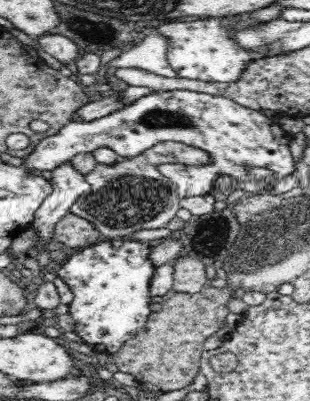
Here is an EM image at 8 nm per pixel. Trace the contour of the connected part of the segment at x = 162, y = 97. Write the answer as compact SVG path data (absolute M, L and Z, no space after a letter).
M174 90L174 91L152 91L134 102L125 105L119 110L104 117L84 122L70 120L60 129L57 135L52 135L42 139L36 148L29 151L27 157L22 158L21 169L31 173L39 174L43 171L54 171L58 167L64 166L72 160L72 157L80 153L90 153L100 147L110 148L121 158L136 158L142 155L143 151L151 149L160 143L172 142L182 143L195 149L204 150L211 158L210 162L203 165L191 164L185 161L163 161L157 167L158 172L170 179L174 184L176 194L180 199L186 197L199 197L208 195L212 191L212 185L216 183L218 177L229 175L238 183L248 182L253 177L248 173L247 168L268 169L280 180L285 176L294 174L294 157L290 152L290 140L292 134L286 133L279 127L277 117L266 115L263 111L244 107L231 99L220 95L210 95L197 91Z

